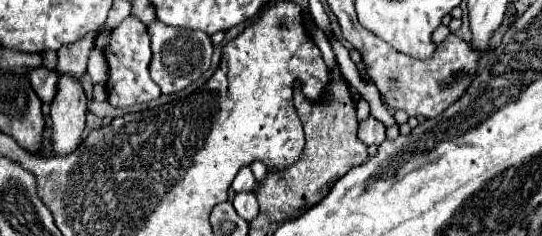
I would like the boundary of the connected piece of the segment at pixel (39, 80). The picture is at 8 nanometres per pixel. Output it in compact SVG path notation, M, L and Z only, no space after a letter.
M33 68L29 72L29 82L31 82L31 88L37 92L37 96L41 98L41 102L51 104L55 96L55 86L57 86L57 74L47 68Z

